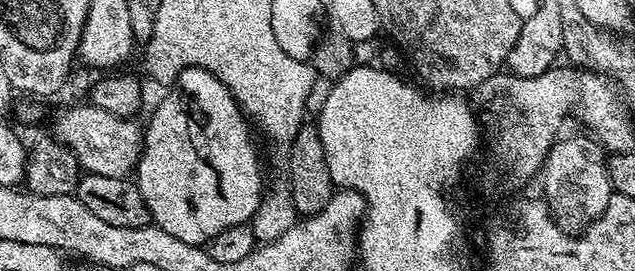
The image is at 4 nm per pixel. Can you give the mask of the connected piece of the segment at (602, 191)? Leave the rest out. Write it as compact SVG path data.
M591 133L588 134L572 134L569 138L564 136L557 140L550 149L547 162L542 169L542 179L544 178L542 197L548 204L548 212L552 219L565 232L580 232L591 226L602 216L602 212L606 212L606 204L610 204L614 193L606 165L606 151Z

